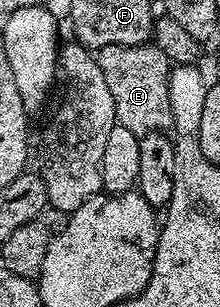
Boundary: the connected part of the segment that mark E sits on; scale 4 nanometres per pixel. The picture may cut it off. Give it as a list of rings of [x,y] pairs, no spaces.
[[[109,45],[97,50],[96,56],[104,74],[104,83],[108,83],[108,91],[112,95],[117,124],[128,127],[128,131],[138,138],[171,128],[172,103],[168,99],[168,79],[172,62],[158,45]]]

